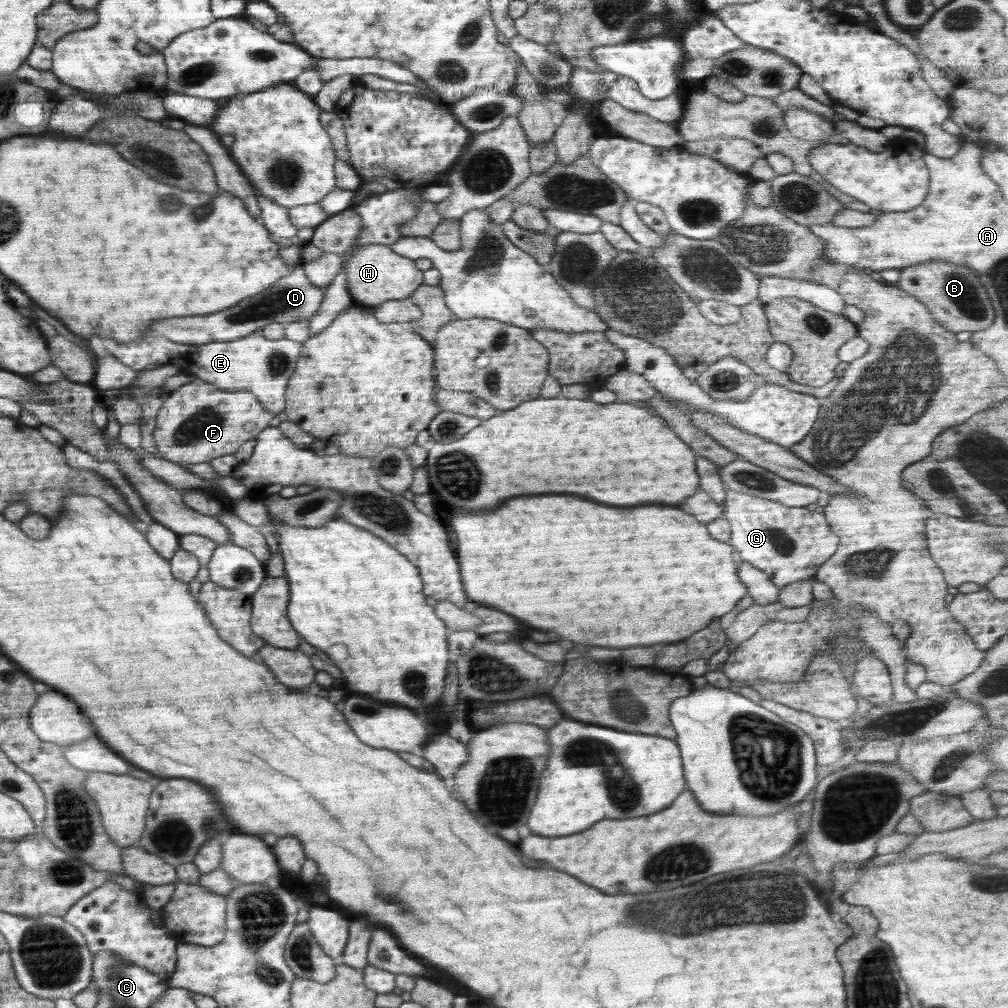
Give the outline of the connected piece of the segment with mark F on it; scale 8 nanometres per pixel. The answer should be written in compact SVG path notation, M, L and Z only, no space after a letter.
M194 379L170 392L158 411L153 437L160 458L180 464L198 464L226 454L235 454L244 442L255 439L262 430L268 428L274 417L273 412L268 412L256 396L246 390L222 390L204 380Z

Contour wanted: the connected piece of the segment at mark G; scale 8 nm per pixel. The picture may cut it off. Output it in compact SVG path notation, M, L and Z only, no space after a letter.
M726 490L722 516L731 526L729 543L735 550L735 558L763 570L779 588L799 580L813 579L820 565L824 564L840 546L839 536L832 532L822 509L808 510L807 507L789 507L780 502L745 495L740 491Z

